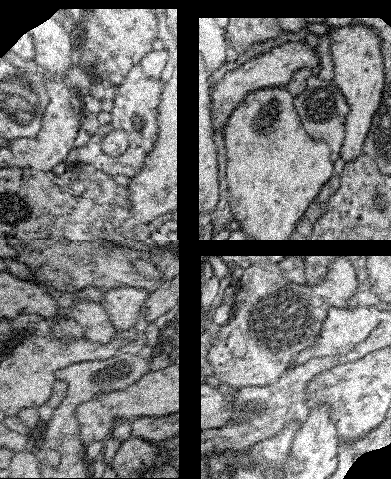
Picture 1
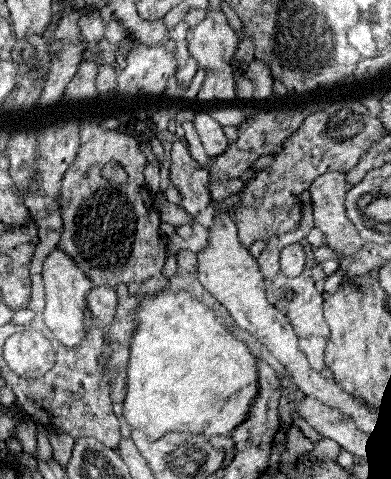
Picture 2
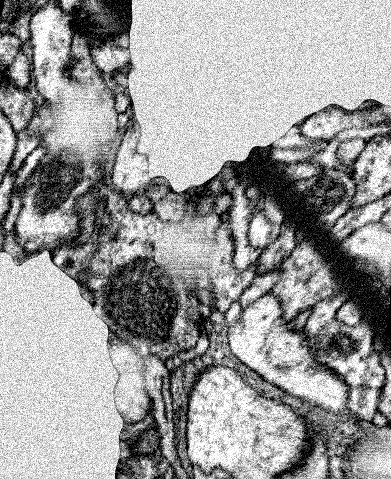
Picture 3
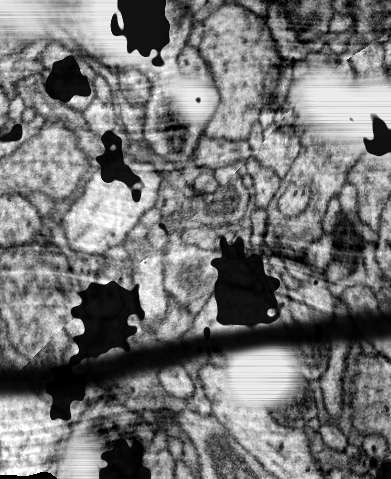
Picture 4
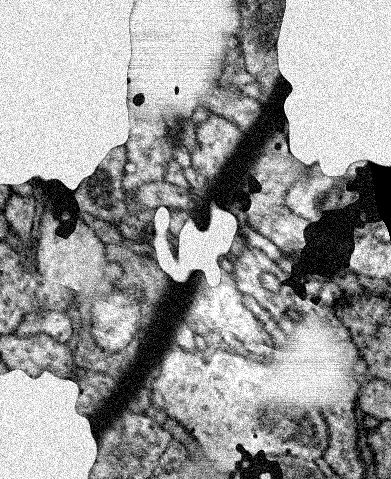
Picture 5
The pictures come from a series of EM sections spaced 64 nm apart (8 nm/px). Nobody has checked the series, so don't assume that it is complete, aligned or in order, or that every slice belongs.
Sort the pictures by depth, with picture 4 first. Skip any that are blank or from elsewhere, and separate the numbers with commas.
4, 5, 1, 2, 3

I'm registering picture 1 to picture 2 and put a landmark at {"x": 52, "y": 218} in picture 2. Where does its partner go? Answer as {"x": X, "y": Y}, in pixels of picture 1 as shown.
{"x": 305, "y": 371}

